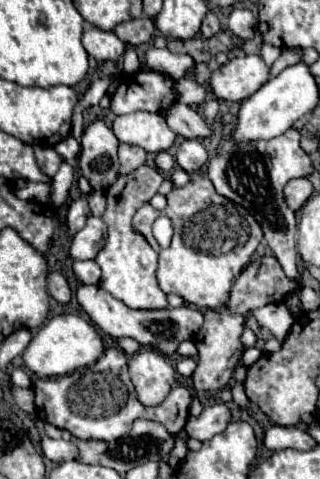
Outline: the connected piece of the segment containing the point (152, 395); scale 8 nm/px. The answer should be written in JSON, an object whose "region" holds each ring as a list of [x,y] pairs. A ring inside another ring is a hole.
{"region":[[[154,349],[138,351],[130,359],[128,367],[138,401],[146,407],[160,405],[176,381],[174,367]]]}

